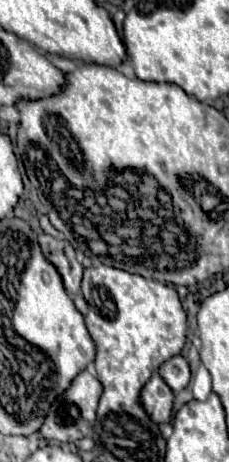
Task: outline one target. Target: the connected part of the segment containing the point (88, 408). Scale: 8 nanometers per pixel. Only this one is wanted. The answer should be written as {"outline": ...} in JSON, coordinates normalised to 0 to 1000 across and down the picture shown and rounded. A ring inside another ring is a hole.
{"outline":[[[389,803],[345,807],[345,816],[328,816],[310,842],[293,842],[293,851],[275,851],[275,859],[258,859],[258,868],[240,868],[240,877],[223,877],[223,890],[197,903],[179,942],[197,950],[249,950],[275,959],[328,959],[362,946],[397,942],[406,916],[415,916],[415,890],[424,890],[424,868],[450,851],[450,833],[432,833],[424,816],[406,816]]]}

